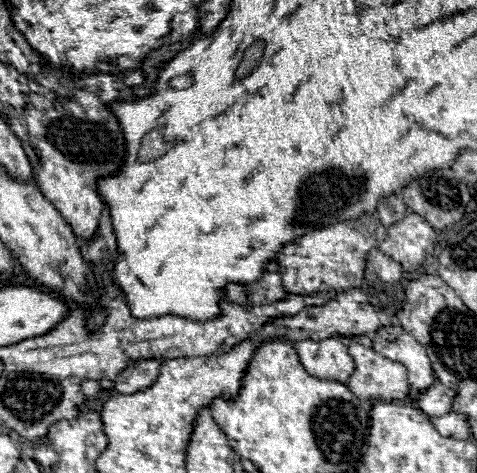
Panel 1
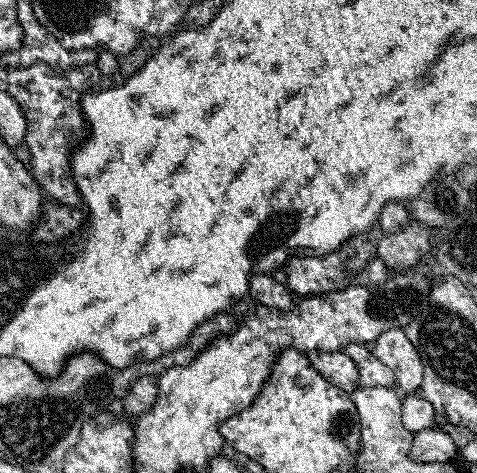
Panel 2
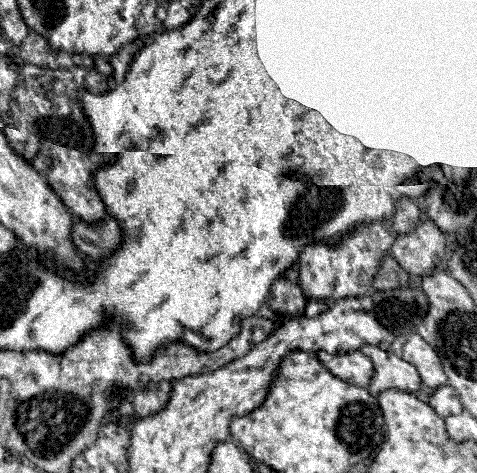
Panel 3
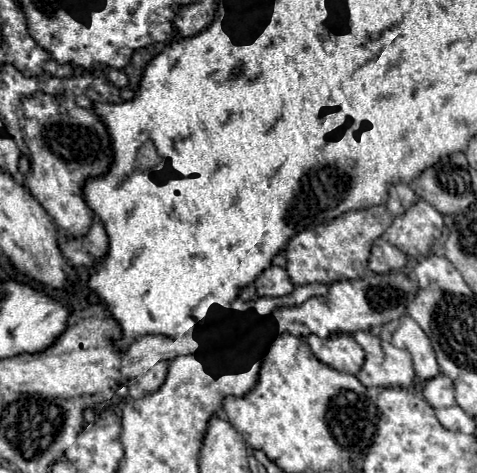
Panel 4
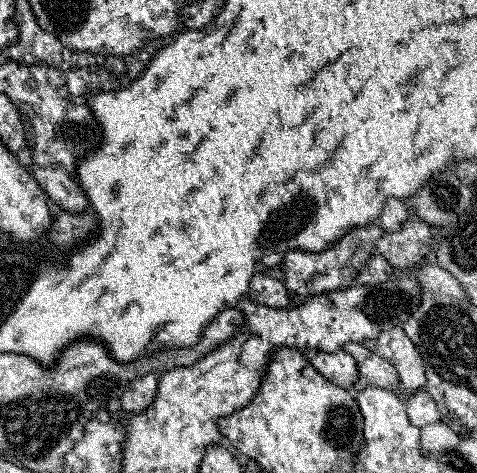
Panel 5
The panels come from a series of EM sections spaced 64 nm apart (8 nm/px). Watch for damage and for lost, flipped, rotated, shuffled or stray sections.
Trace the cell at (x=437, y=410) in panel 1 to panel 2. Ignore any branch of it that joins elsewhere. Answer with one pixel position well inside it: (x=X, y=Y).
(x=418, y=414)

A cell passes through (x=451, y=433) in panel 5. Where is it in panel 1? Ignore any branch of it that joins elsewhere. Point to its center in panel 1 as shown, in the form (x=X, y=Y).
(x=453, y=426)

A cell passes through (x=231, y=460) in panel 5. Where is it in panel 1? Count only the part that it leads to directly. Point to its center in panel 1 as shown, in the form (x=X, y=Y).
(x=210, y=461)

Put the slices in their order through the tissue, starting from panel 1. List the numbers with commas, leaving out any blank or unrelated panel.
1, 4, 3, 5, 2

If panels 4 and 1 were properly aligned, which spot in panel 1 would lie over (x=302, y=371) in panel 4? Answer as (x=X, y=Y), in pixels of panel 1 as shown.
(x=291, y=380)

